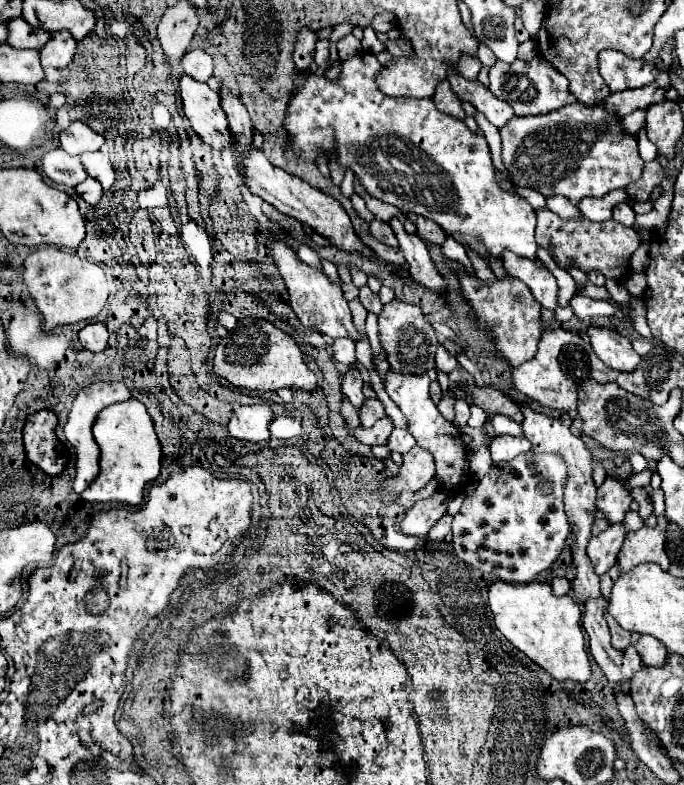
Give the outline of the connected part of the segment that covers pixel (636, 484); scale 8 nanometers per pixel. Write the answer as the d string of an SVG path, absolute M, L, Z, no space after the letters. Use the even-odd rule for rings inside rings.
M647 469L639 474L632 475L626 482L626 488L631 490L633 488L642 488L649 485L652 474L653 472Z

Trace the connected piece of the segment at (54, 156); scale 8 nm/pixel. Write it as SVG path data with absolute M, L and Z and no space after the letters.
M61 148L47 152L41 160L41 168L43 168L43 174L51 182L63 184L63 186L69 186L69 188L77 186L79 182L83 182L87 178L79 156L69 156Z

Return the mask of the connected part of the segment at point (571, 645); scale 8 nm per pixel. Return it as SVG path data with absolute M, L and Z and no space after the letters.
M495 582L489 588L489 606L499 632L555 680L573 680L583 684L591 678L591 664L579 624L581 610L571 596L557 598L553 596L549 584L539 582L523 586Z

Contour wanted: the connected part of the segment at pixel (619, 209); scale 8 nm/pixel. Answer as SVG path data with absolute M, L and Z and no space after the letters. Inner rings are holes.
M621 202L613 208L613 220L623 224L623 226L633 226L635 224L635 212L629 208L629 204Z

